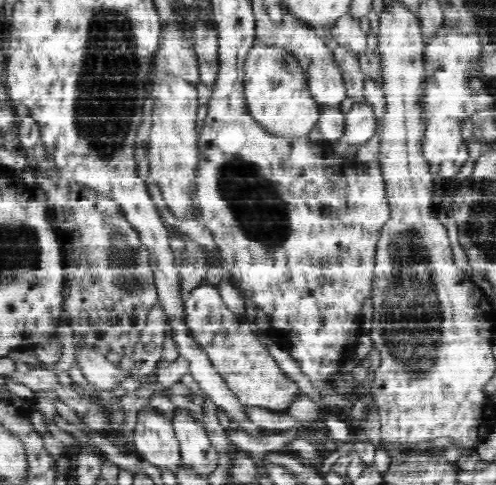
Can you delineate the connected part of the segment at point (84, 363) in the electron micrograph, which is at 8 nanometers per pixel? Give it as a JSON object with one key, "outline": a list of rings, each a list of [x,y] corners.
{"outline":[[[79,347],[77,364],[81,365],[82,373],[88,383],[100,390],[114,390],[120,393],[121,383],[130,377],[125,369],[109,361],[105,354],[89,350],[89,348]]]}

